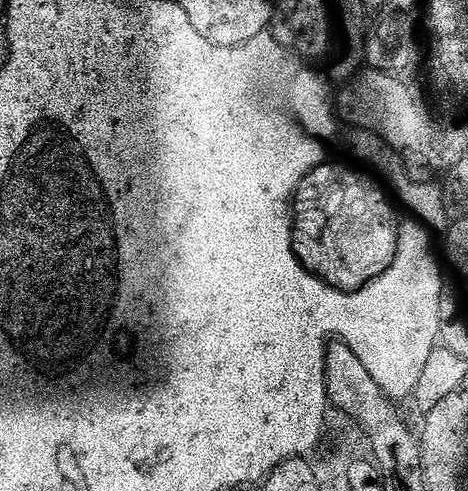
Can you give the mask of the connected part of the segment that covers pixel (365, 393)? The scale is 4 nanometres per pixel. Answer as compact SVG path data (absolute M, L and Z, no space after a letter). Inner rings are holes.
M336 345L332 348L329 357L329 375L332 378L331 390L336 403L363 421L364 428L367 429L366 435L368 435L377 457L392 456L395 454L396 448L414 447L415 449L418 444L417 433L412 433L404 425L403 418L396 413L396 408L392 405L395 403L378 386L378 382L374 382L365 357L359 356L356 352L351 353L349 349L349 347L342 348L340 345Z

